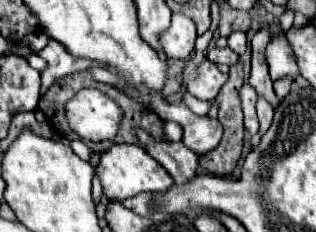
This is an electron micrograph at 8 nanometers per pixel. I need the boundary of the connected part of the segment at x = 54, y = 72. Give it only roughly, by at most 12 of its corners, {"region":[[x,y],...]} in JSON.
{"region":[[54,40],[38,52],[46,62],[41,72],[41,98],[54,80],[98,66],[86,58],[70,58]]}

